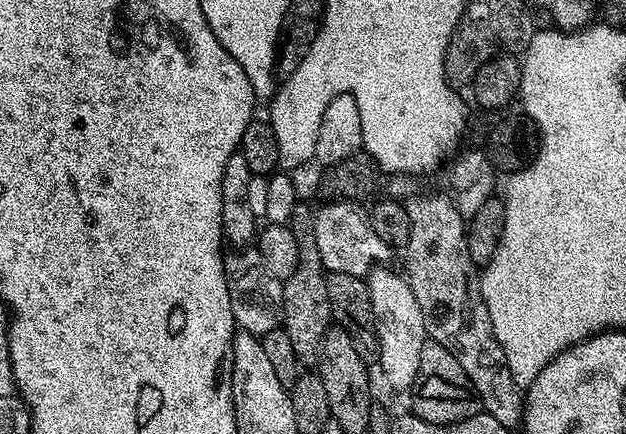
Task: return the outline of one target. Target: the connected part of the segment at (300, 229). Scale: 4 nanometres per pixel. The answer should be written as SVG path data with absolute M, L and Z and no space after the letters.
M298 204L293 210L290 225L294 232L294 240L298 240L298 268L283 279L284 287L284 321L283 329L290 336L290 344L294 344L294 352L298 360L308 368L317 365L320 356L320 345L328 327L333 325L330 296L328 295L328 274L322 264L322 256L318 253L318 240L314 236L316 215L313 207Z

